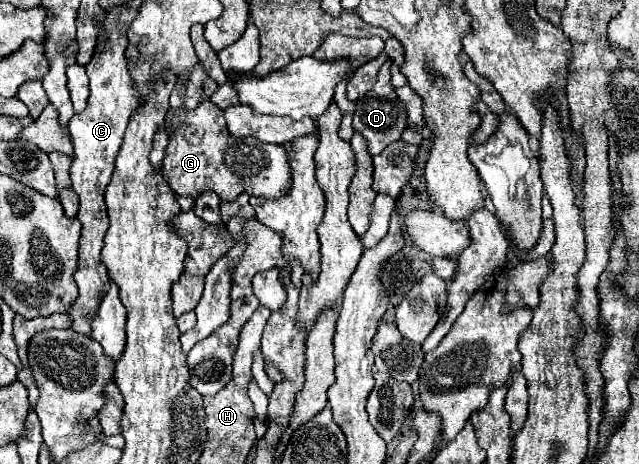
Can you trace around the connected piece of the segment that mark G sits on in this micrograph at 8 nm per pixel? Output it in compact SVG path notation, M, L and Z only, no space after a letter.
M203 101L193 111L171 107L165 121L175 119L179 119L179 127L175 127L169 137L163 159L163 177L177 195L197 199L199 193L211 189L223 201L231 201L239 193L279 197L291 185L285 147L263 143L255 137L233 137L225 127L223 111L215 103Z

